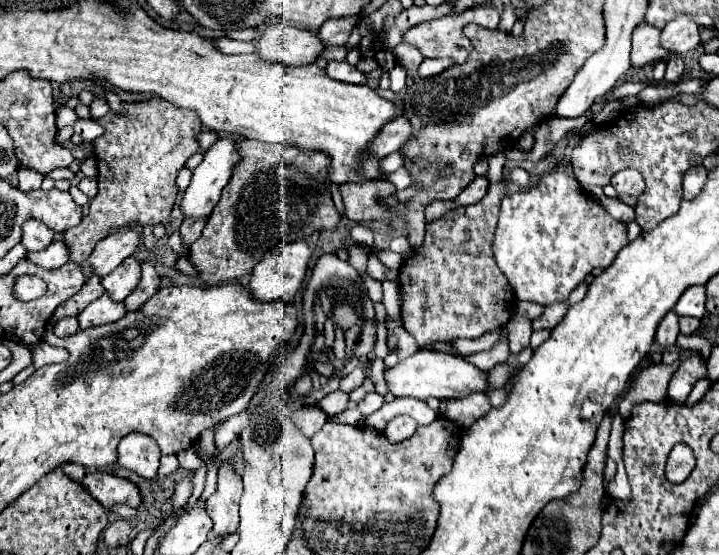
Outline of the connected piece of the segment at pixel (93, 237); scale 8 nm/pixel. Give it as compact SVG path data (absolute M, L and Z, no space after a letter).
M159 98L123 104L123 108L123 114L109 112L97 120L105 126L105 134L93 142L97 152L99 194L91 200L89 214L81 224L65 232L65 242L71 246L71 260L79 260L79 264L91 256L97 242L121 226L155 226L165 222L179 194L175 178L199 148L195 134L201 130L201 120L195 112L175 108Z

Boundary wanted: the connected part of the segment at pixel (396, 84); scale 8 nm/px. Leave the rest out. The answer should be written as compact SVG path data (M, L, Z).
M397 62L395 68L389 72L389 76L391 76L391 90L393 92L403 92L405 90L405 78L407 78L405 68Z

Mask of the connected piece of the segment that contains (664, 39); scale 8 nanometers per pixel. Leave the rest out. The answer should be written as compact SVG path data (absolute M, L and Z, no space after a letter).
M677 16L661 32L661 48L669 54L685 54L699 46L699 24L691 16Z

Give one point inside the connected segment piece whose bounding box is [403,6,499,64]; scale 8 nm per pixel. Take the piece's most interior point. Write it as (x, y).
(443, 37)

